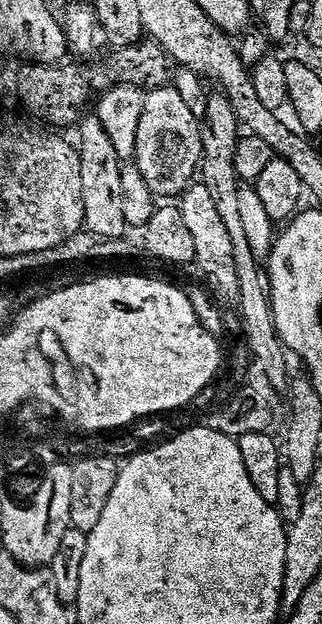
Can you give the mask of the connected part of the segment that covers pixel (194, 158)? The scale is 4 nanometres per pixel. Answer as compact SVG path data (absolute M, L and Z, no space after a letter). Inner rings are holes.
M175 85L157 86L145 93L142 120L138 120L134 164L143 172L152 194L172 200L193 185L195 178L192 177L195 174L197 177L204 157L200 124L197 111L190 109L184 94L178 92Z

